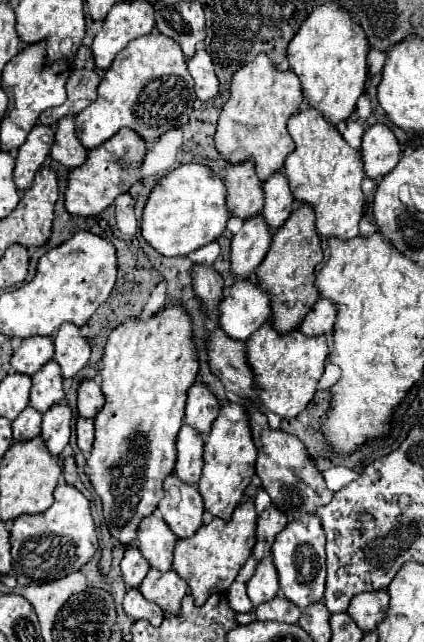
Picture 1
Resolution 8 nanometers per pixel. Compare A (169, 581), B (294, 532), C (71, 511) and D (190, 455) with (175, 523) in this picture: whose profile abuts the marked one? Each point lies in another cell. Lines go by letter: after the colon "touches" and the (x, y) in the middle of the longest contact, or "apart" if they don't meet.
A: apart
B: apart
C: apart
D: touches (182, 480)

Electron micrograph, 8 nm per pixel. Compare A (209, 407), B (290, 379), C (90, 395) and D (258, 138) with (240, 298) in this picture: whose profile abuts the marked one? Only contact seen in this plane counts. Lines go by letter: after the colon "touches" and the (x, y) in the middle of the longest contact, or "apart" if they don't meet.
A: apart
B: touches (256, 330)
C: apart
D: apart

